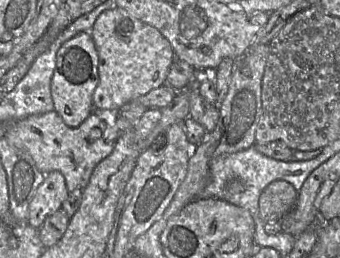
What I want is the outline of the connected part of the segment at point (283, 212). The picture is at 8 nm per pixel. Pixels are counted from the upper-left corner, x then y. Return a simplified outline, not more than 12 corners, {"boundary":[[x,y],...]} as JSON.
{"boundary":[[284,180],[268,184],[259,198],[265,223],[293,211],[299,192]]}

